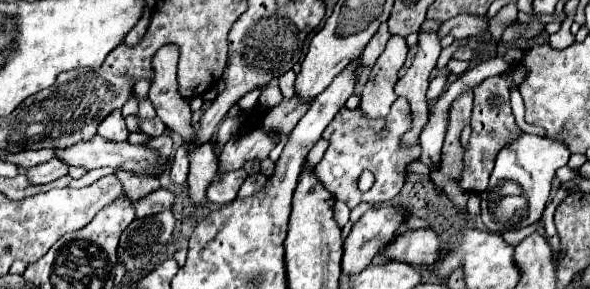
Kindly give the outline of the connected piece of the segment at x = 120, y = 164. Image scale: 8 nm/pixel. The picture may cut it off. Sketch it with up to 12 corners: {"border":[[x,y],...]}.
{"border":[[95,135],[55,157],[69,167],[113,167],[141,175],[169,161],[147,145]]}

